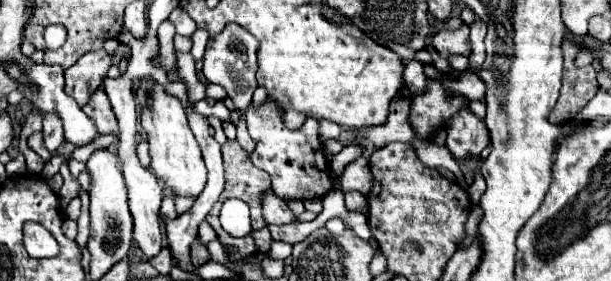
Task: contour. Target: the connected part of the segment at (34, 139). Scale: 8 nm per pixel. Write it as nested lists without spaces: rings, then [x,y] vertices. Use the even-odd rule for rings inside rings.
[[[35,132],[28,138],[28,146],[35,151],[44,162],[48,161],[52,154],[43,145],[43,135],[42,132]]]

